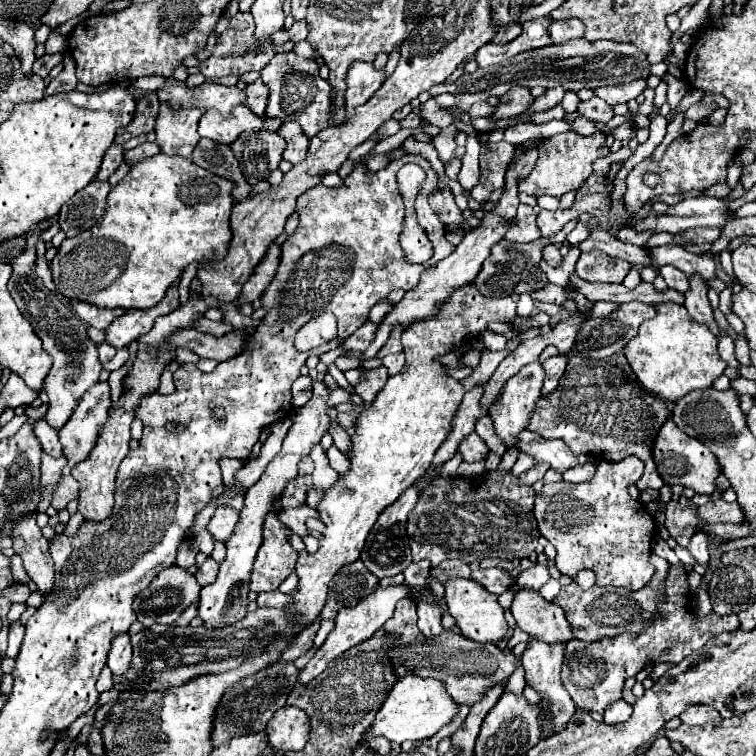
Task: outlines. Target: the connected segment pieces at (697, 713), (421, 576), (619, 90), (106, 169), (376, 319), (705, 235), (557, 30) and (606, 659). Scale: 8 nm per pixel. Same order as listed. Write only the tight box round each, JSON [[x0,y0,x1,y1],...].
[[681,706,723,724],[403,562,429,586],[595,78,647,106],[95,144,123,182],[369,300,393,324],[673,228,721,252],[549,18,585,44],[561,566,739,714]]

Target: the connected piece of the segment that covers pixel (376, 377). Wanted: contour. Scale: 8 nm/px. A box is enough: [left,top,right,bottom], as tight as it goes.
[355,366,389,406]

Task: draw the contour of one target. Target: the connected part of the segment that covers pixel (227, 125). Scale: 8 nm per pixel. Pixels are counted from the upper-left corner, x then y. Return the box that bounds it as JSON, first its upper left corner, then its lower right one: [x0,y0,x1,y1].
[199,106,265,144]

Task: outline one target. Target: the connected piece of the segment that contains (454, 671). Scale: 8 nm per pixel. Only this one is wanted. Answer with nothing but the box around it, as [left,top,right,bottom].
[383,598,519,706]

